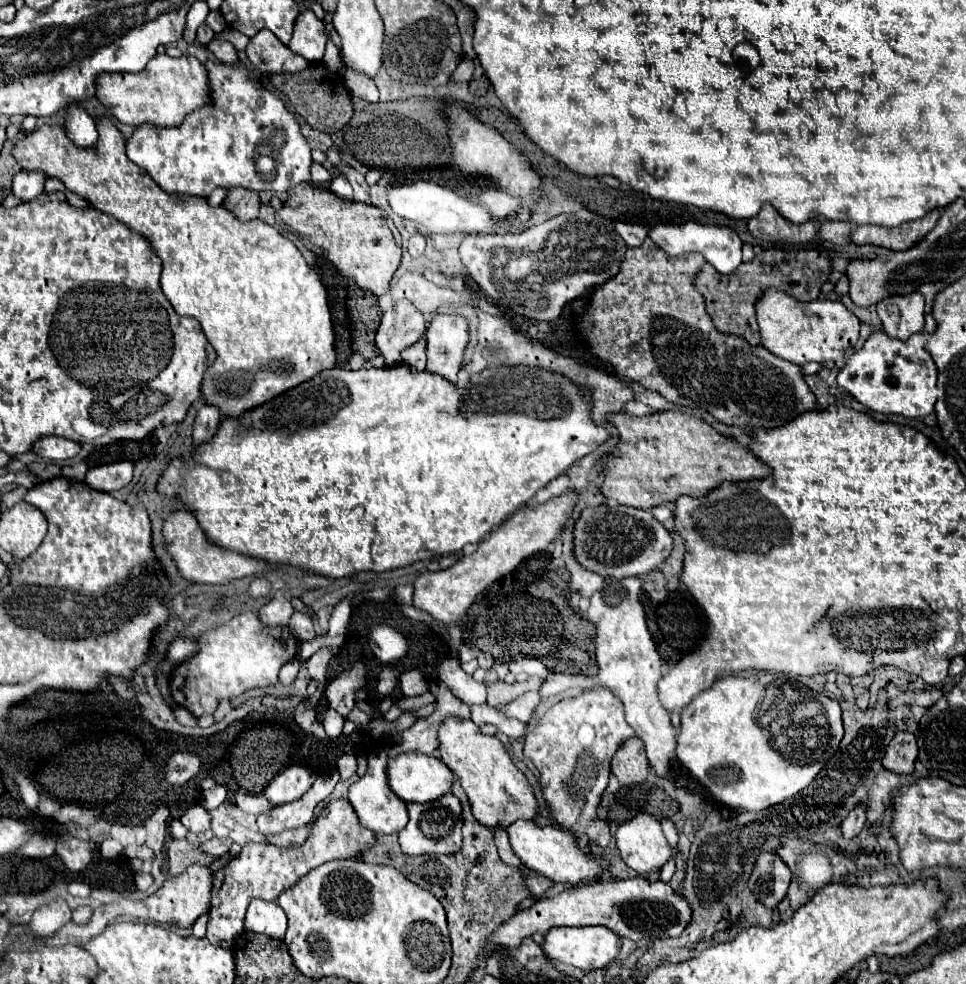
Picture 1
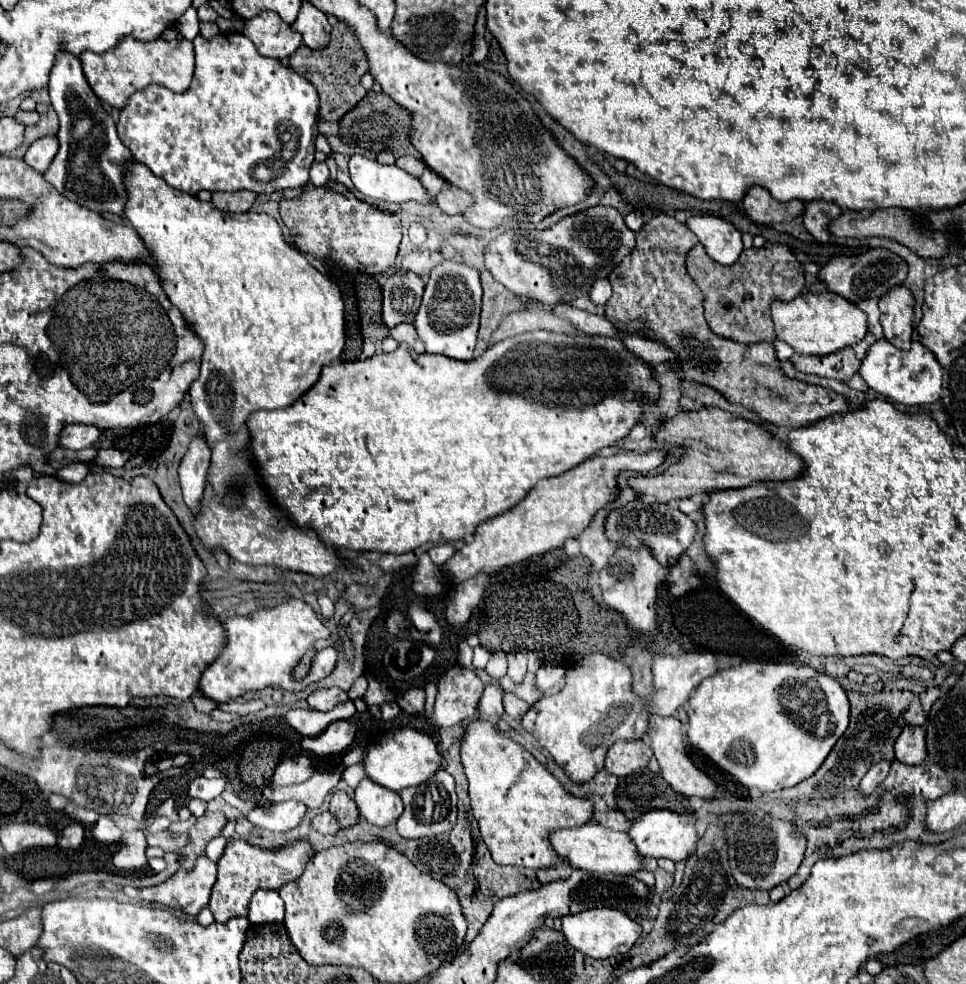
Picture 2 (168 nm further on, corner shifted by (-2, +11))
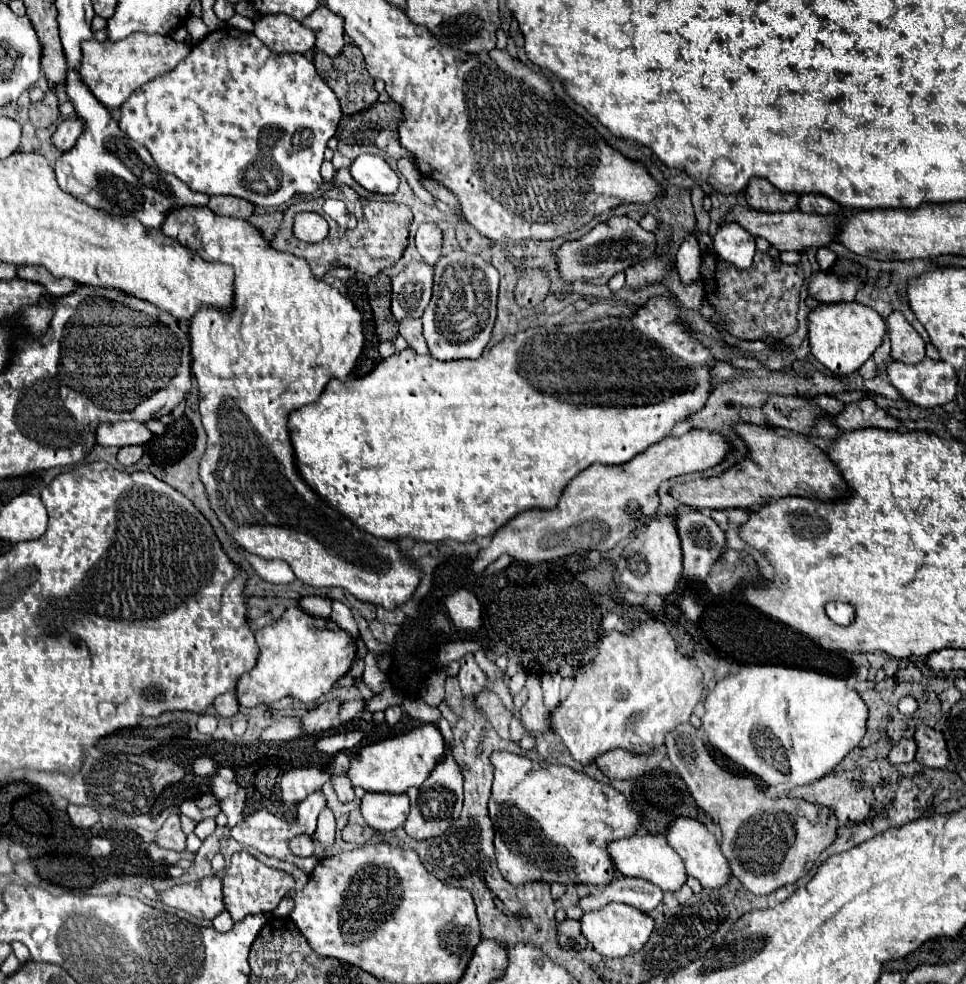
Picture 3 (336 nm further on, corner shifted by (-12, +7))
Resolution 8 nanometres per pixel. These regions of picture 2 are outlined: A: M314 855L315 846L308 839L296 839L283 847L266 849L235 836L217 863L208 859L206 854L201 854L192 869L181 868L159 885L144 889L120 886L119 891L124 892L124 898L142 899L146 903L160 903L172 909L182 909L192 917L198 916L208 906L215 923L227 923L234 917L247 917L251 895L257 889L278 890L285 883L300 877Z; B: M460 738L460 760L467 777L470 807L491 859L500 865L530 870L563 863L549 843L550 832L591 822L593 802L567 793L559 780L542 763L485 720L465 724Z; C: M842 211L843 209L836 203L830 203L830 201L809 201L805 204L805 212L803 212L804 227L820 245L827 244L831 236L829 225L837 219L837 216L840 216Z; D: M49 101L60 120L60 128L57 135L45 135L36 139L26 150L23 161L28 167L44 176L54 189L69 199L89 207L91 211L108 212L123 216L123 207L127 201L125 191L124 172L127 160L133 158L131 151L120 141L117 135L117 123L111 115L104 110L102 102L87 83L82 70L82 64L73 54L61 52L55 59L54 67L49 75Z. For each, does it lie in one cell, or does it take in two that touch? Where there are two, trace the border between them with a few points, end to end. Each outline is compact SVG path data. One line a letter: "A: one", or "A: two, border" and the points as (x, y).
A: two, border (217, 863), (216, 878), (211, 887), (208, 905)
B: one
C: one
D: two, border (57, 135), (58, 147), (44, 175)

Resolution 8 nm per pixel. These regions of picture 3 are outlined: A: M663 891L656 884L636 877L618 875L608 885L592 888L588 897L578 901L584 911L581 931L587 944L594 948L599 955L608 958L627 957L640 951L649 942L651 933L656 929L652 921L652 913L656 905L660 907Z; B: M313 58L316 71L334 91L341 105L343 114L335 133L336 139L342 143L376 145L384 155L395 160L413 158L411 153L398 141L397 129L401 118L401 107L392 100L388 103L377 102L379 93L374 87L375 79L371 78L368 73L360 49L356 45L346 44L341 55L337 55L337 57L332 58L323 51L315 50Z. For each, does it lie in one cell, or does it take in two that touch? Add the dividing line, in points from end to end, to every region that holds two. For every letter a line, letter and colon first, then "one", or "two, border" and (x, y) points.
A: two, border (584, 912), (598, 909), (610, 902), (617, 901), (651, 913)
B: two, border (377, 102), (353, 114), (342, 114)

